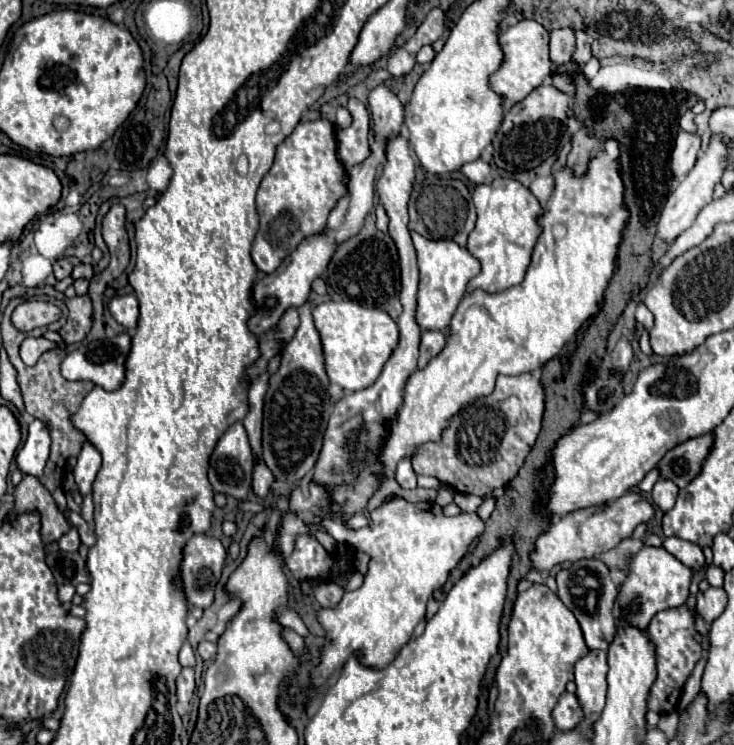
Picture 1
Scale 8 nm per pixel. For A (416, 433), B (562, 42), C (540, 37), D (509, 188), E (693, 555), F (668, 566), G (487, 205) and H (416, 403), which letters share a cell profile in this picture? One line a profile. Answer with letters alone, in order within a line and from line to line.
A H
B
C
D G
E
F

